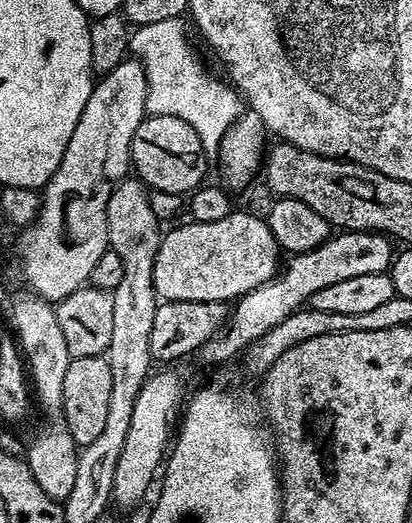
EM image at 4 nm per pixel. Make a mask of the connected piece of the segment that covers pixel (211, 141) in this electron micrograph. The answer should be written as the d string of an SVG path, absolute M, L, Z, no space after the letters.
M176 16L167 18L163 22L151 22L134 27L129 37L128 51L140 62L147 74L146 113L150 116L183 118L183 122L187 122L187 126L191 126L195 134L199 134L199 142L206 157L213 158L218 155L220 140L225 132L243 113L243 101L236 88L230 86L224 79L216 80L201 65L200 58L193 53L193 48L189 45L189 32L185 29L185 22L182 17Z

